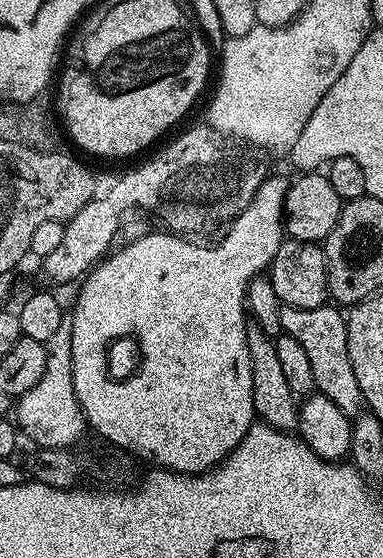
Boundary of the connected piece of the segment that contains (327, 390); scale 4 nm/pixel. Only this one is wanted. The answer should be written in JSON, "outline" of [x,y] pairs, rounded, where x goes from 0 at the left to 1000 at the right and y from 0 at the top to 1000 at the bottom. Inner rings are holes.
{"outline":[[[854,543],[822,554],[786,554],[760,547],[739,547],[731,557],[731,579],[744,602],[773,608],[794,631],[804,634],[804,645],[815,649],[815,679],[820,695],[841,704],[888,737],[909,744],[932,744],[948,738],[950,720],[940,686],[930,686],[930,670],[919,665],[919,643],[909,643],[909,593],[903,591],[903,570],[875,552]]]}

